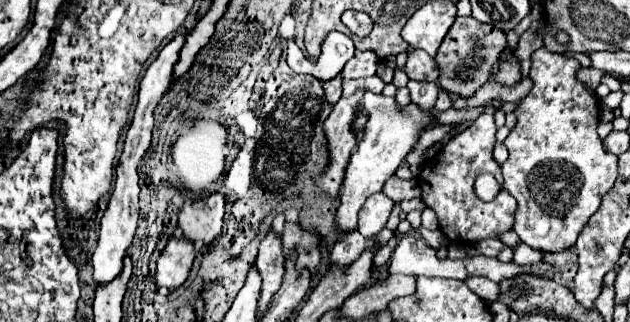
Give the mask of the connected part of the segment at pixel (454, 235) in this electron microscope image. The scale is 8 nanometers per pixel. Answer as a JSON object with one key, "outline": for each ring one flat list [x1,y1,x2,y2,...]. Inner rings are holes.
{"outline":[[491,100,485,106,483,114,473,124,457,132,433,160,425,162,425,166,417,176,425,204,437,212,441,232,451,242,475,244,487,238,499,238,499,234,513,230,513,212,517,210,515,198,501,188,495,200,483,202,475,194,475,186,473,186,475,178,483,172,493,174,499,184,503,182,501,166,493,158,493,144,495,144,495,132,497,132,497,126,493,122,493,112,497,106,499,102]]}

